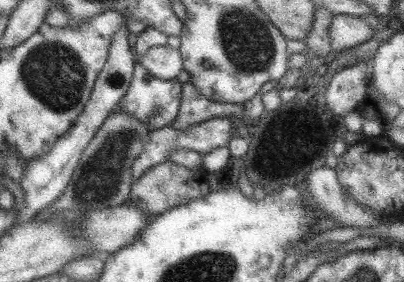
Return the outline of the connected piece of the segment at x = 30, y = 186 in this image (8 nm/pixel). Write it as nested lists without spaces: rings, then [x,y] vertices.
[[[129,18],[119,28],[117,34],[113,36],[108,60],[102,72],[100,72],[98,80],[96,80],[96,85],[87,106],[76,118],[75,125],[56,140],[56,143],[47,154],[25,163],[23,179],[19,181],[25,198],[25,207],[20,211],[19,216],[16,217],[16,224],[35,219],[41,210],[51,206],[56,198],[64,192],[81,160],[82,154],[86,151],[92,138],[94,138],[96,131],[103,126],[106,118],[114,112],[118,102],[126,95],[132,82],[135,64],[137,63],[134,52],[132,52],[132,46],[130,46],[131,32],[127,27],[128,22]]]

